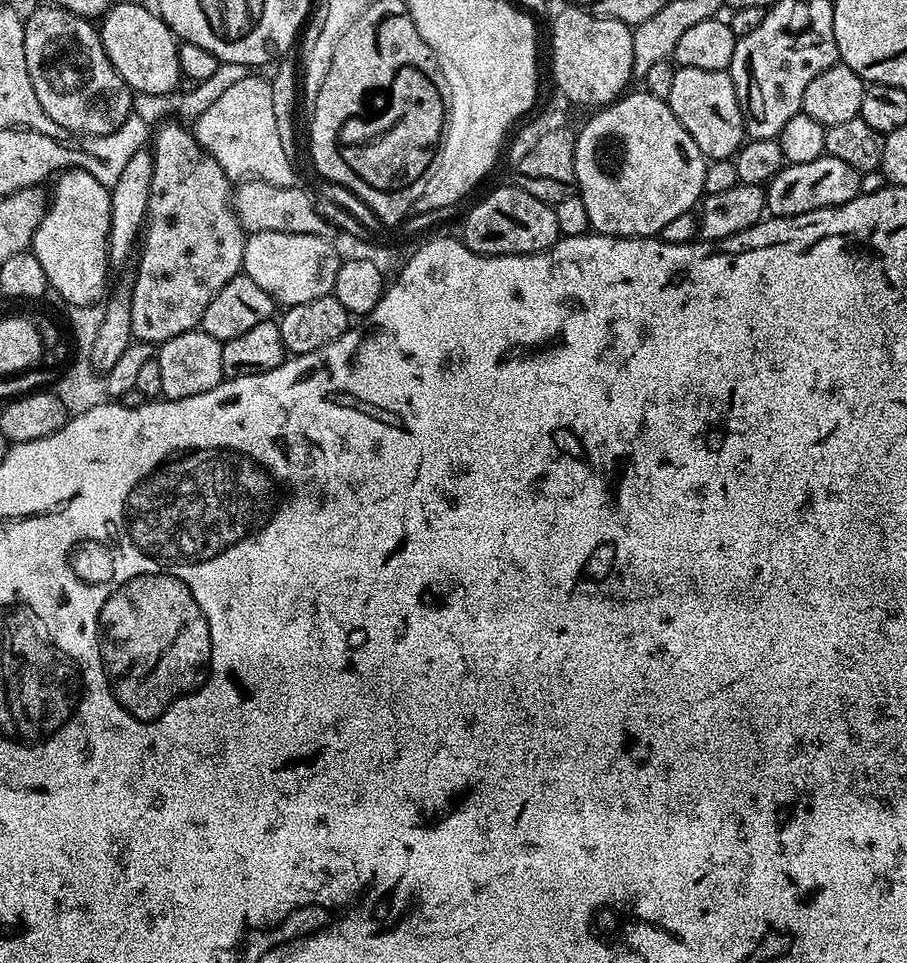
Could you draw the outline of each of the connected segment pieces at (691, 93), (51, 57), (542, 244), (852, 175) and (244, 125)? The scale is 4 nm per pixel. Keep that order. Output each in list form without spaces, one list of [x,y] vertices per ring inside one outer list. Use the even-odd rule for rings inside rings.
[[[677,67],[667,99],[674,118],[682,122],[686,134],[694,138],[694,146],[708,160],[730,160],[745,143],[744,119],[734,90],[734,82],[727,71],[694,70]]]
[[[54,2],[40,4],[24,20],[24,49],[26,70],[30,74],[30,82],[42,110],[46,110],[46,114],[50,114],[50,118],[54,118],[54,122],[58,122],[58,126],[62,126],[67,132],[81,138],[105,136],[118,130],[118,126],[122,126],[122,122],[133,115],[134,93],[120,77],[118,70],[114,70],[100,41],[97,25],[89,17],[74,14]]]
[[[519,186],[511,187],[494,189],[485,200],[478,201],[469,210],[468,217],[464,220],[462,239],[470,251],[483,256],[529,256],[535,252],[544,252],[561,239],[555,207],[534,198],[534,194],[522,190]]]
[[[822,155],[814,162],[788,164],[766,185],[766,212],[769,217],[810,214],[814,210],[842,206],[861,195],[860,172],[854,166],[830,155]]]
[[[247,74],[234,86],[227,87],[218,100],[194,121],[196,140],[214,158],[214,162],[222,166],[229,181],[261,180],[274,186],[297,183],[293,157],[287,156],[282,139],[278,138],[271,86],[271,79],[263,80],[260,76]]]

